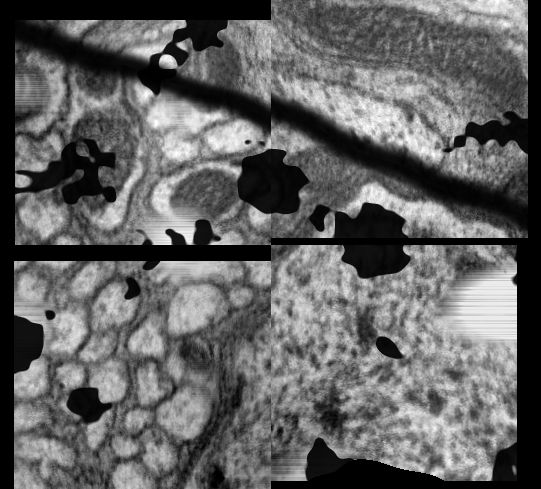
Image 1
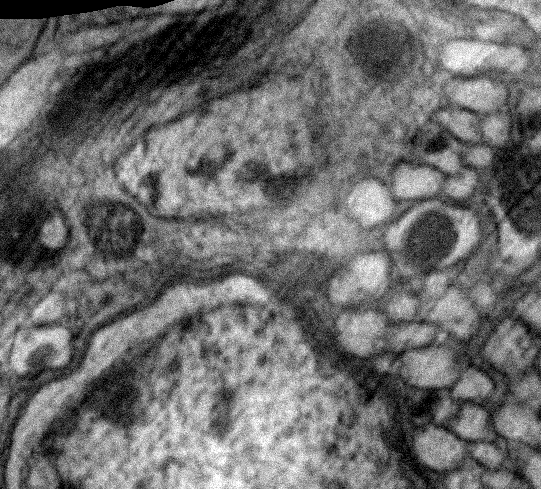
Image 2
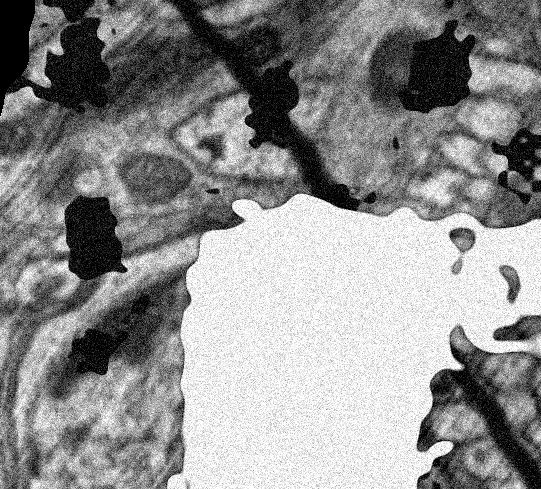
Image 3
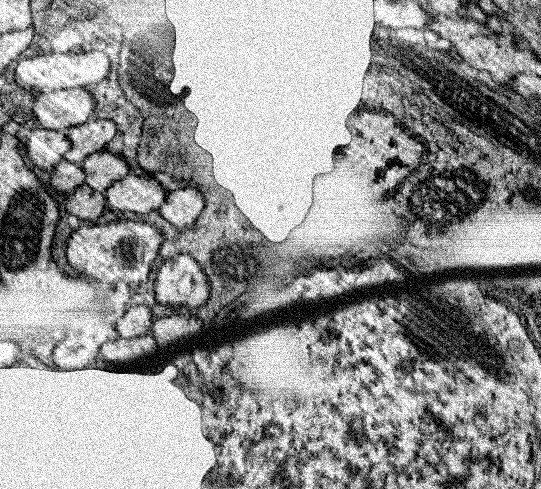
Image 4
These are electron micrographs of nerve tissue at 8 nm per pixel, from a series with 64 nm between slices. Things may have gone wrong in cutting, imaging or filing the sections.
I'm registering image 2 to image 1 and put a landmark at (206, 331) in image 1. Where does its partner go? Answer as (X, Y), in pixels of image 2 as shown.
(410, 389)

